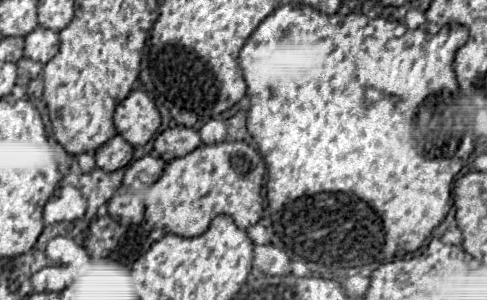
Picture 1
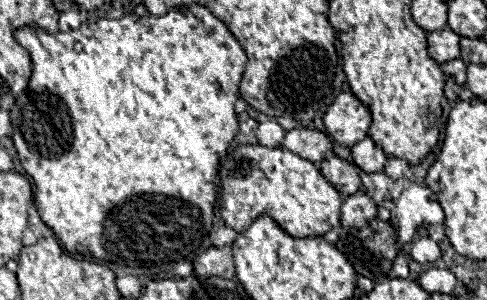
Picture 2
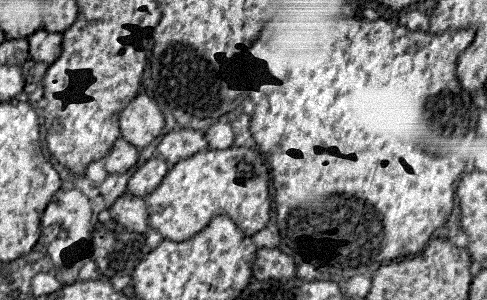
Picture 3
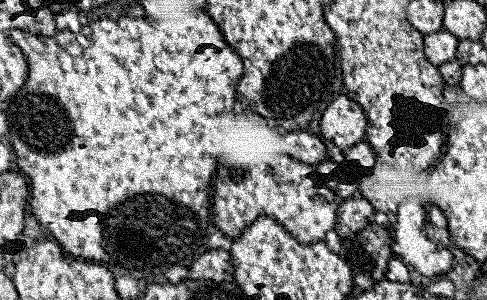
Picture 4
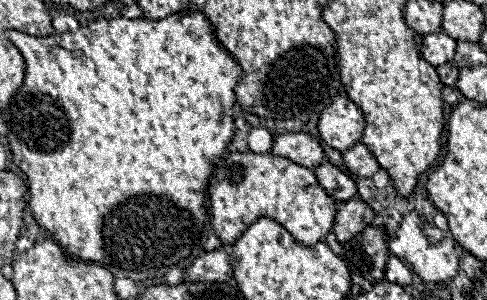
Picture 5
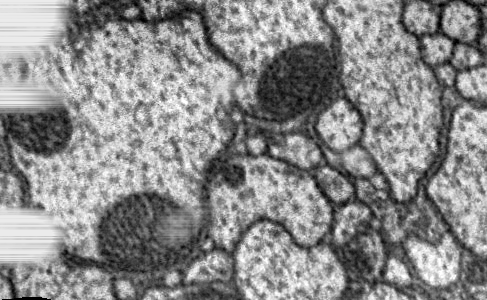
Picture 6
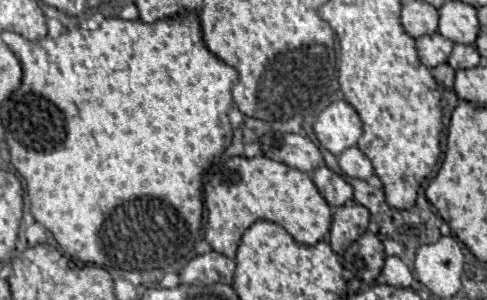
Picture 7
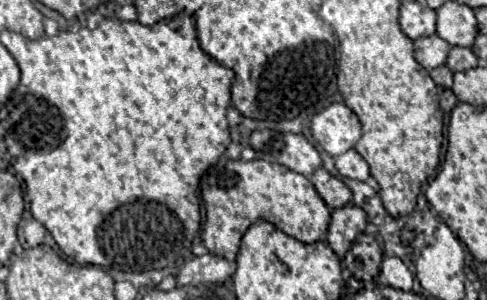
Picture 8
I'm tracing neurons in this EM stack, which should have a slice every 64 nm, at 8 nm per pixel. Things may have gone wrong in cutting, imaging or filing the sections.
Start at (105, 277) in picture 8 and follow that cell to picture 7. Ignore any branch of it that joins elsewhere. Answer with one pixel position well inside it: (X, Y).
(47, 291)

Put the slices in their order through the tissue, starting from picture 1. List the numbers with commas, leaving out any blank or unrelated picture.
1, 2, 3, 4, 5, 6, 7, 8

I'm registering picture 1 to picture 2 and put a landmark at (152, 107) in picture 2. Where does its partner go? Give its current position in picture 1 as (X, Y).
(334, 107)

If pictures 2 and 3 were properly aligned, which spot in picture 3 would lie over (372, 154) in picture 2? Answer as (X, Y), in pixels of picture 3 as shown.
(114, 154)

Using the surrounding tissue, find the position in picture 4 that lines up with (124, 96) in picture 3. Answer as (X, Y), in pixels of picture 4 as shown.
(362, 96)

